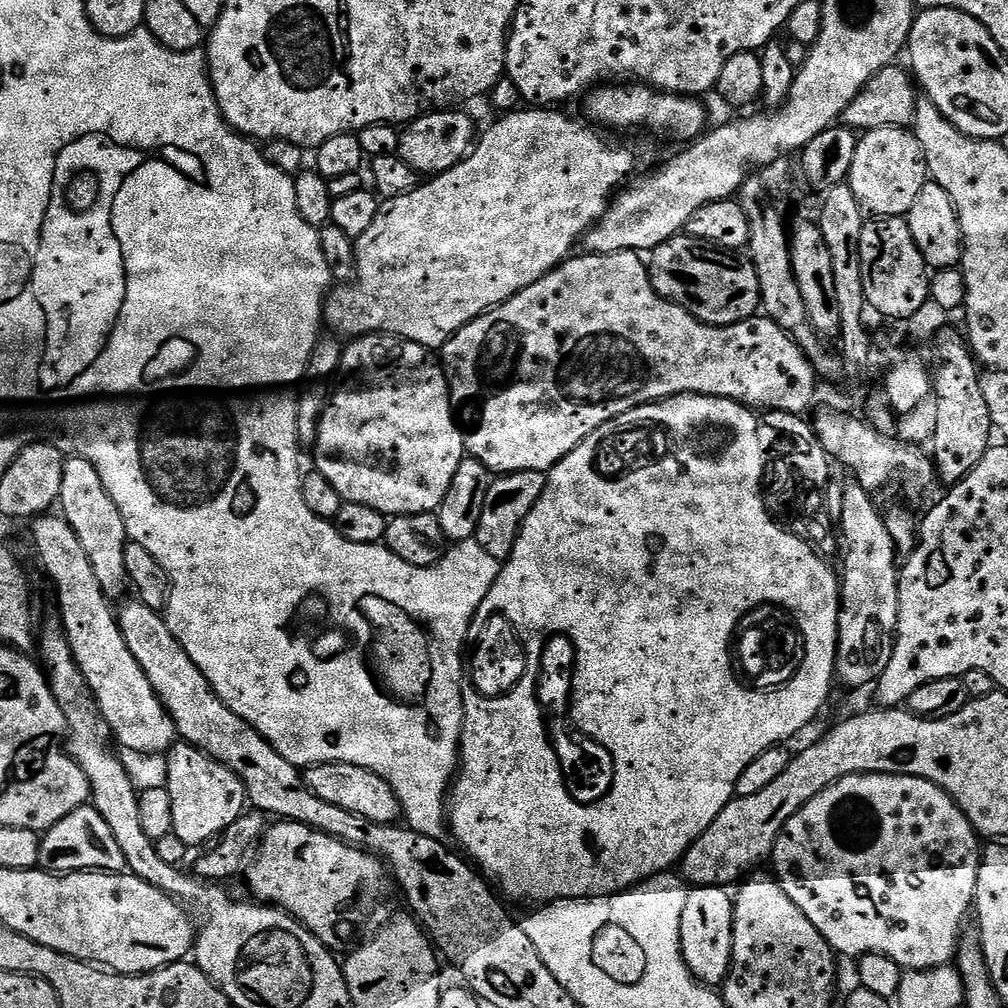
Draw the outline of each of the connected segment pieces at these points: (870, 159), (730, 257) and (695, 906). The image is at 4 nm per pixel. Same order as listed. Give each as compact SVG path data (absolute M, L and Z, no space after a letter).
M879 128L865 132L856 141L854 162L848 171L846 183L852 188L865 213L873 217L907 217L918 190L929 183L928 167L922 146L908 128Z
M672 236L647 257L648 277L663 300L682 306L703 324L726 326L749 320L761 311L760 283L752 261L740 254L721 250L693 236Z
M724 886L714 888L693 887L682 909L680 949L686 966L702 984L723 985L732 965L732 910L733 897Z

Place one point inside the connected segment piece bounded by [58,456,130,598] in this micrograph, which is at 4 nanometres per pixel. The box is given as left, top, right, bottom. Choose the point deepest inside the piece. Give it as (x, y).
(86, 504)

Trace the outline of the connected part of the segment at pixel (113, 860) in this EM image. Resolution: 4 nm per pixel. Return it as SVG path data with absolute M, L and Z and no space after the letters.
M85 806L66 814L62 822L43 833L40 842L39 867L45 872L67 874L69 872L119 872L127 869L128 863L118 847L118 841L110 826L106 826L106 818L98 814L98 810Z

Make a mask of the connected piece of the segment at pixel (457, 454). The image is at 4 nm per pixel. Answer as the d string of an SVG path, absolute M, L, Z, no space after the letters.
M373 334L353 339L345 347L344 358L340 361L340 372L342 379L339 381L340 389L331 393L328 408L322 414L314 451L316 451L315 471L320 472L334 490L344 501L349 504L361 504L370 506L370 510L378 510L383 516L409 516L410 514L426 514L436 512L441 502L446 498L450 490L450 482L454 482L454 474L458 474L458 466L466 458L464 451L464 434L460 430L452 399L448 393L448 380L444 377L444 370L439 359L436 360L431 351L423 348L421 344L415 344L409 340L401 340L398 336L391 334Z

